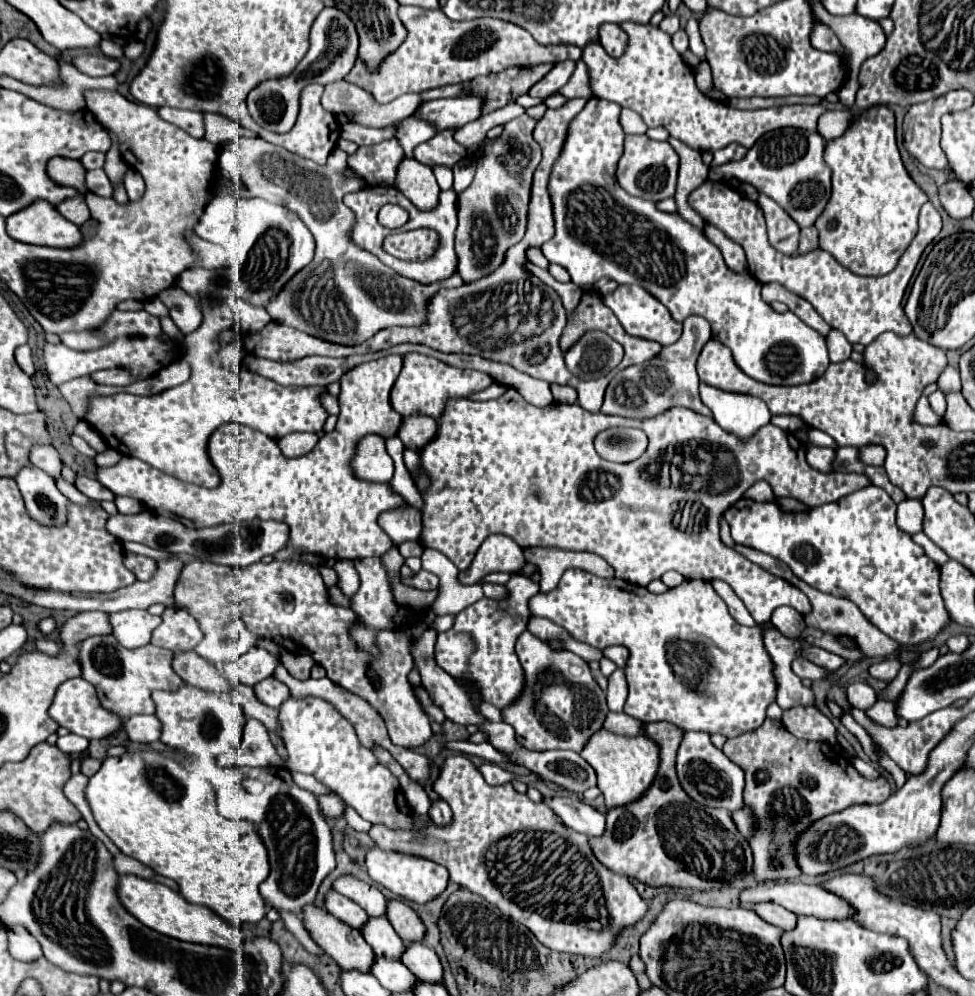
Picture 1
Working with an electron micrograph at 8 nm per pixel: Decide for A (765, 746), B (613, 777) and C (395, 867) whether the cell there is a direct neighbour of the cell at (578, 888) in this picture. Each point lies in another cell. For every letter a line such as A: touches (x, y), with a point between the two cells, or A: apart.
A: apart
B: apart
C: touches (417, 857)

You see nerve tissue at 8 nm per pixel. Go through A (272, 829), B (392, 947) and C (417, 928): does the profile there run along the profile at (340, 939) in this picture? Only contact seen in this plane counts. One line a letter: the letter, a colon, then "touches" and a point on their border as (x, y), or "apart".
A: touches (304, 909)
B: touches (367, 943)
C: apart

